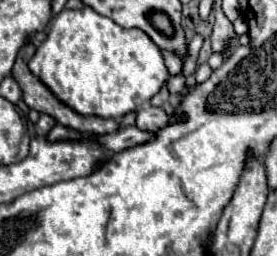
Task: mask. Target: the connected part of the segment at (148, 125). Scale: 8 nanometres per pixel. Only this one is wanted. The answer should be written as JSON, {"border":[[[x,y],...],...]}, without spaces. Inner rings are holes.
{"border":[[[143,107],[137,111],[137,123],[135,125],[143,131],[155,133],[163,125],[167,125],[169,121],[171,121],[171,115],[167,115],[161,107]]]}

